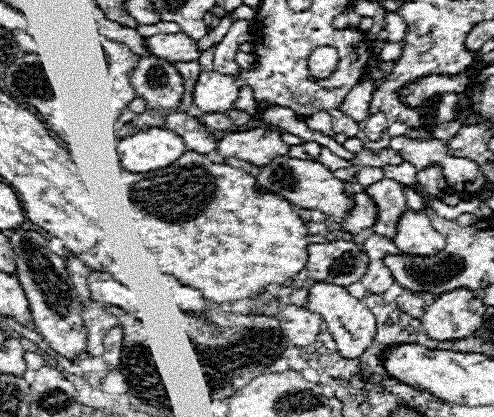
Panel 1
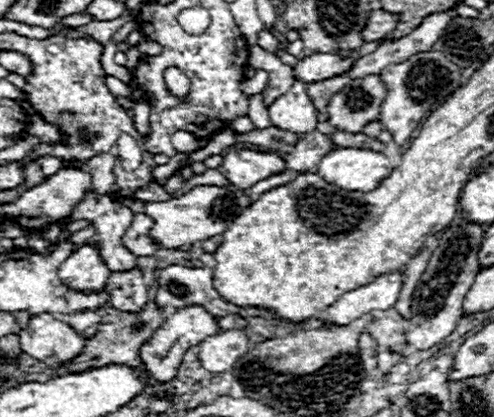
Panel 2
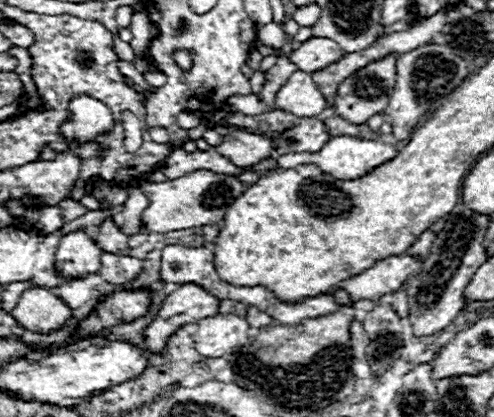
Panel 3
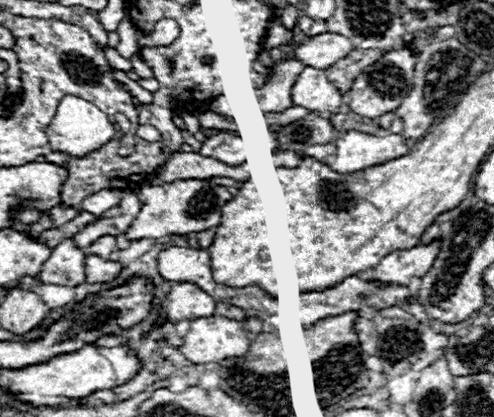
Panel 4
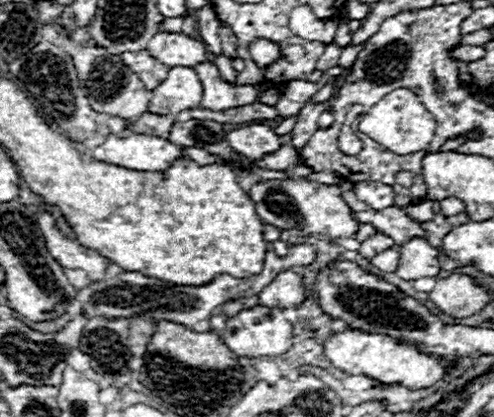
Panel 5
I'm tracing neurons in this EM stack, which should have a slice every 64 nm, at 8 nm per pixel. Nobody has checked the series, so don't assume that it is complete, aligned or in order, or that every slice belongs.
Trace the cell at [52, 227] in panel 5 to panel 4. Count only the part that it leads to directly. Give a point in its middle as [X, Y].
[397, 269]

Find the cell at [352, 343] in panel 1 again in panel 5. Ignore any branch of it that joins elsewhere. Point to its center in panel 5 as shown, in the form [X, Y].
[289, 291]

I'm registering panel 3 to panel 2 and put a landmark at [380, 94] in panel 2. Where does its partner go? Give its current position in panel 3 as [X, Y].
[384, 84]

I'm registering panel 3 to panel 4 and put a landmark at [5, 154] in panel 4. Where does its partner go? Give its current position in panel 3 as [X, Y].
[9, 153]

